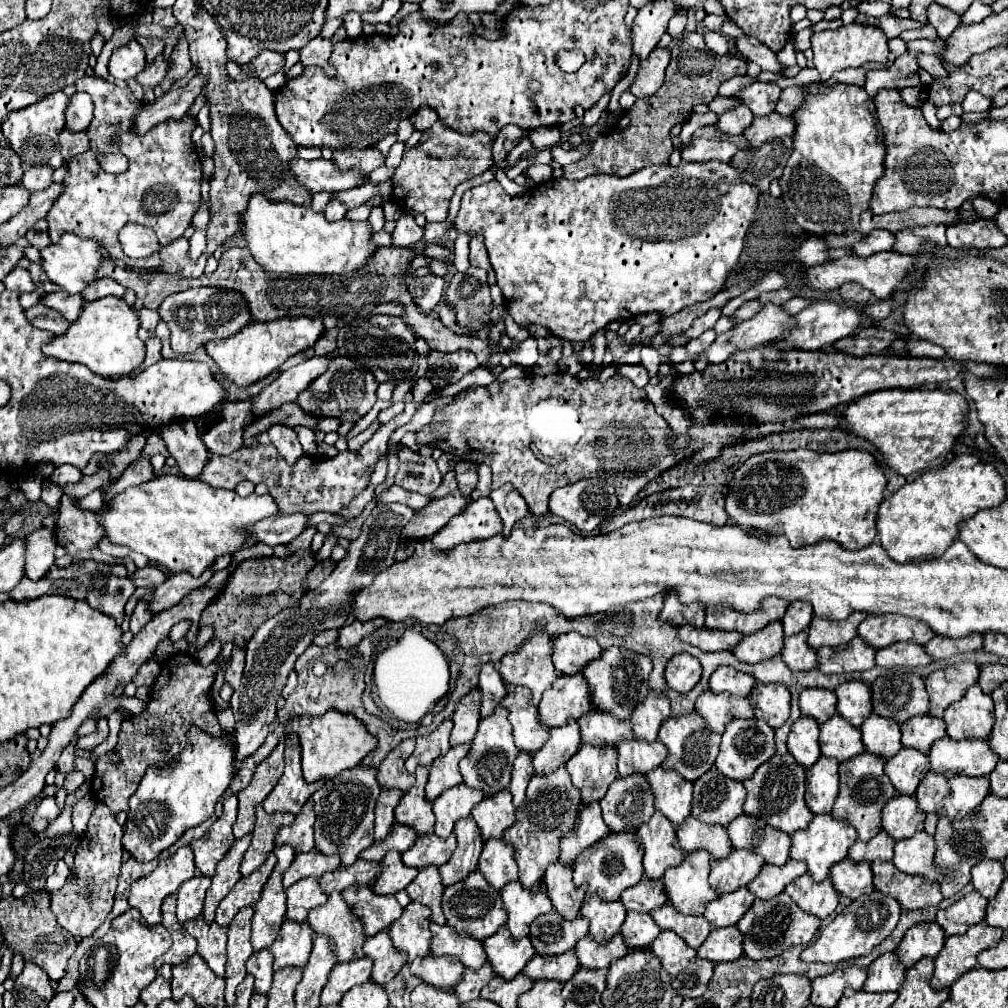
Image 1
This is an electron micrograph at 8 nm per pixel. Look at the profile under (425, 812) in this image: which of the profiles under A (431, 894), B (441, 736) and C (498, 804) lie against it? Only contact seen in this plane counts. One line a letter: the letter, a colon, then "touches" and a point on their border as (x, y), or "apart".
A: apart
B: touches (419, 766)
C: apart

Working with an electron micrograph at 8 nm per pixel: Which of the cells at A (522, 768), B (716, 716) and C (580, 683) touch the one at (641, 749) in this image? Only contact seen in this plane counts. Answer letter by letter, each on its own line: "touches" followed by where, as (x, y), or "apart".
A: apart
B: apart
C: apart

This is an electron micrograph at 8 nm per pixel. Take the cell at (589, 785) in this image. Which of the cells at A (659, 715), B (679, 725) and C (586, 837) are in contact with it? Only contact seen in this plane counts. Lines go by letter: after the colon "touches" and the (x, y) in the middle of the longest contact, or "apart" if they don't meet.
A: apart
B: apart
C: touches (591, 802)

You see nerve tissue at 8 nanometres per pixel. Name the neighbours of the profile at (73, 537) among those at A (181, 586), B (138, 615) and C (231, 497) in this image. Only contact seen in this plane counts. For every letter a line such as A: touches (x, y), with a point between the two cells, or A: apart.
A: apart
B: apart
C: touches (100, 523)

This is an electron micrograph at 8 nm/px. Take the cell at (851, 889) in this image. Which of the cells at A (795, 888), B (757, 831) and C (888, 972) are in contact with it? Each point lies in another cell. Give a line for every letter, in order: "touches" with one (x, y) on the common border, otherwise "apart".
A: touches (834, 886)
B: apart
C: apart

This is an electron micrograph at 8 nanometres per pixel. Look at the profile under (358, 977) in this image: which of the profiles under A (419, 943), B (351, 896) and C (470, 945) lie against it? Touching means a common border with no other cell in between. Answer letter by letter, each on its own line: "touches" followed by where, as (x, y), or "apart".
A: apart
B: apart
C: apart

